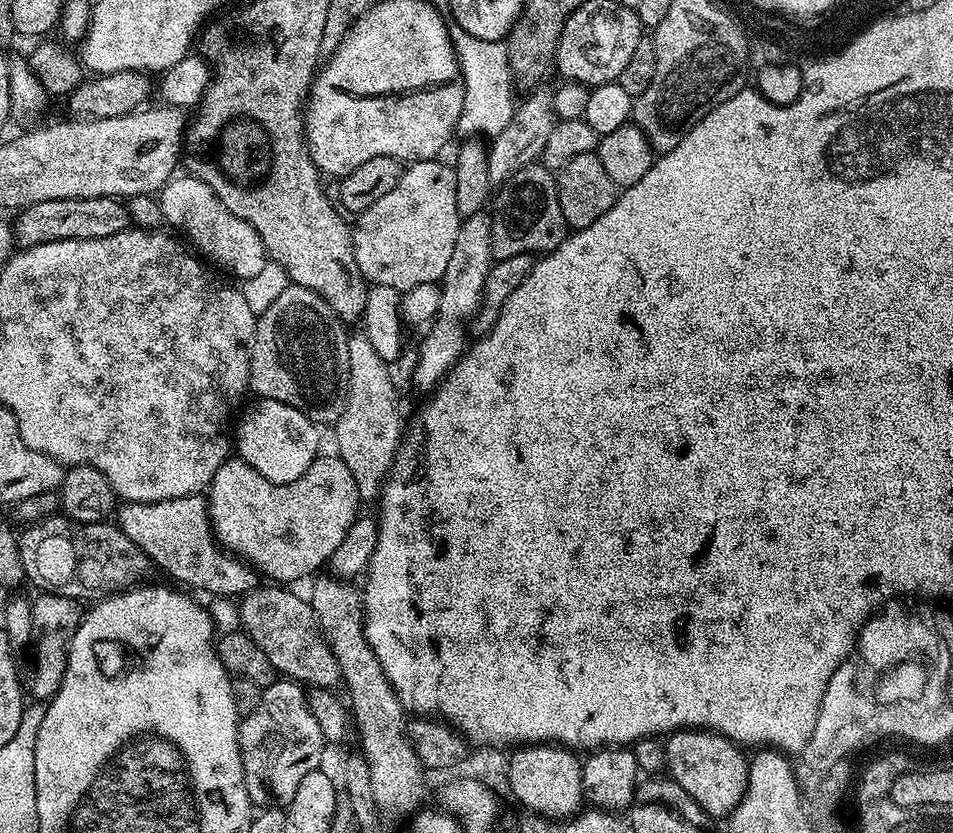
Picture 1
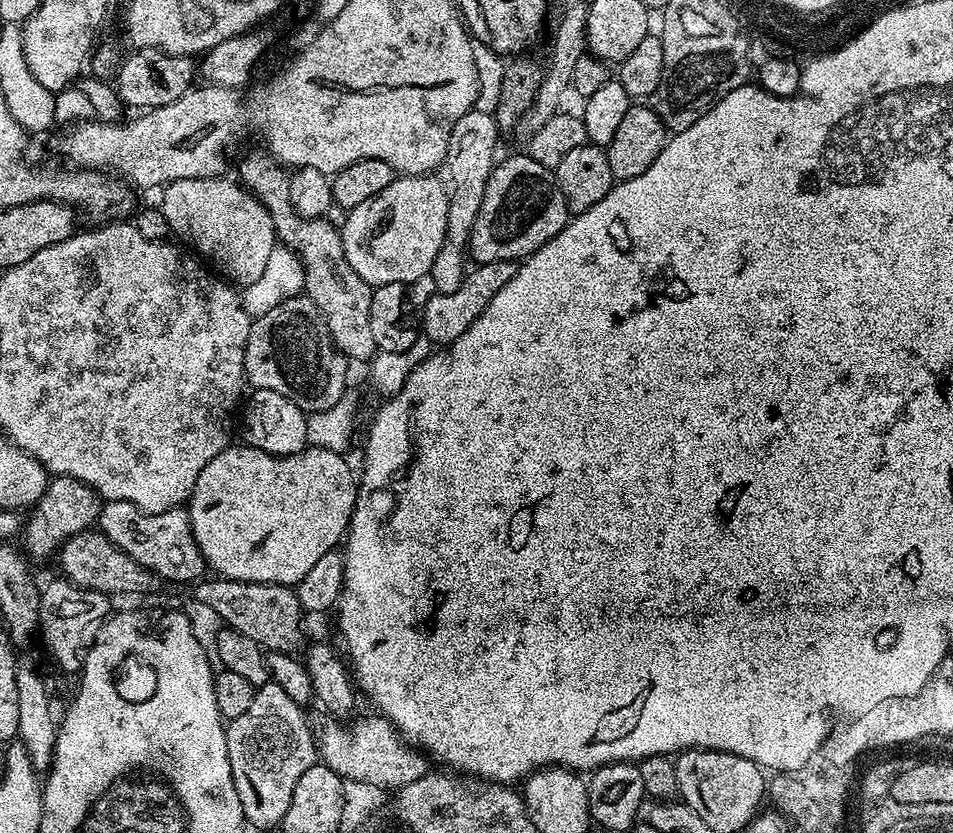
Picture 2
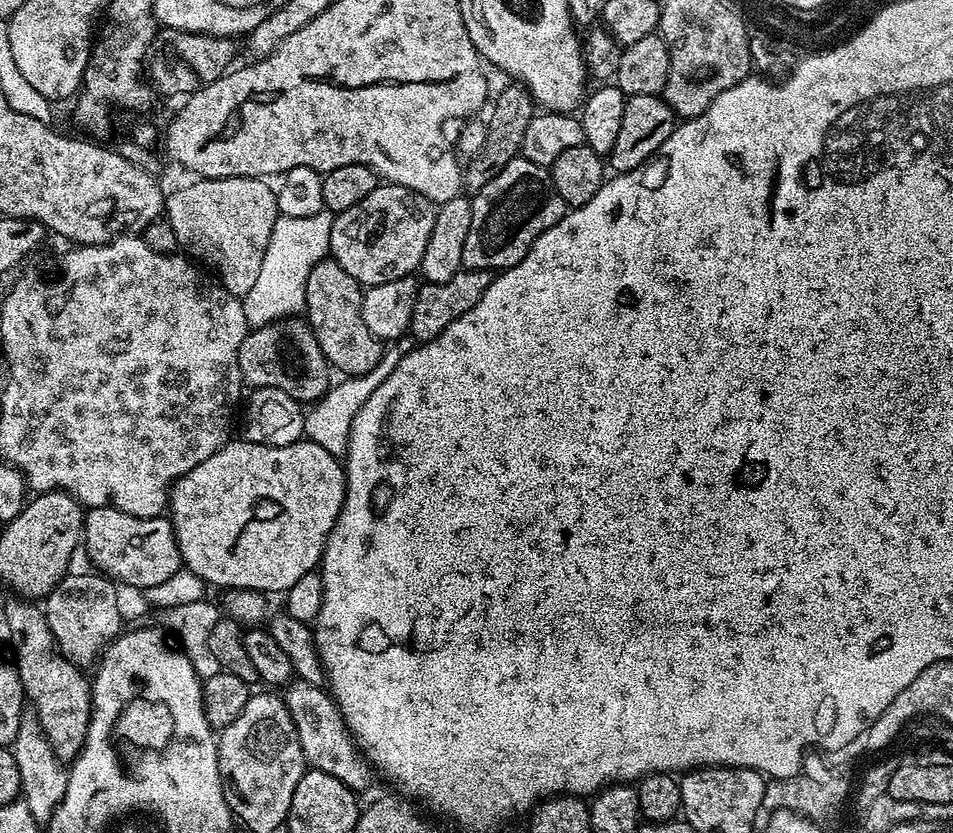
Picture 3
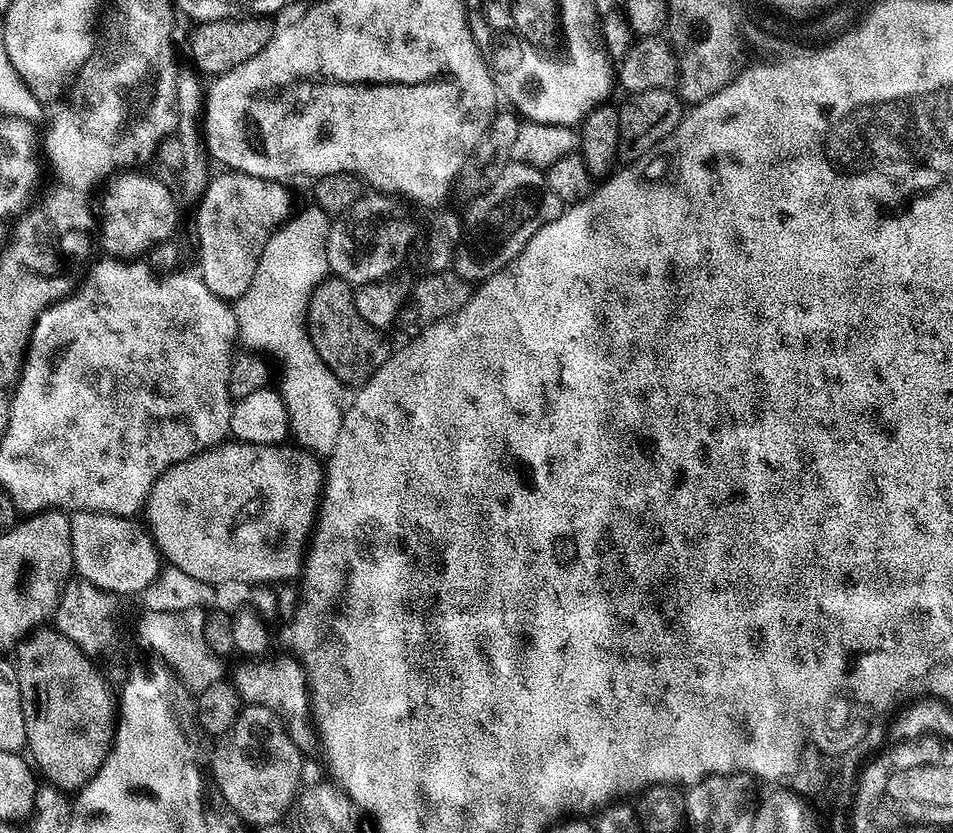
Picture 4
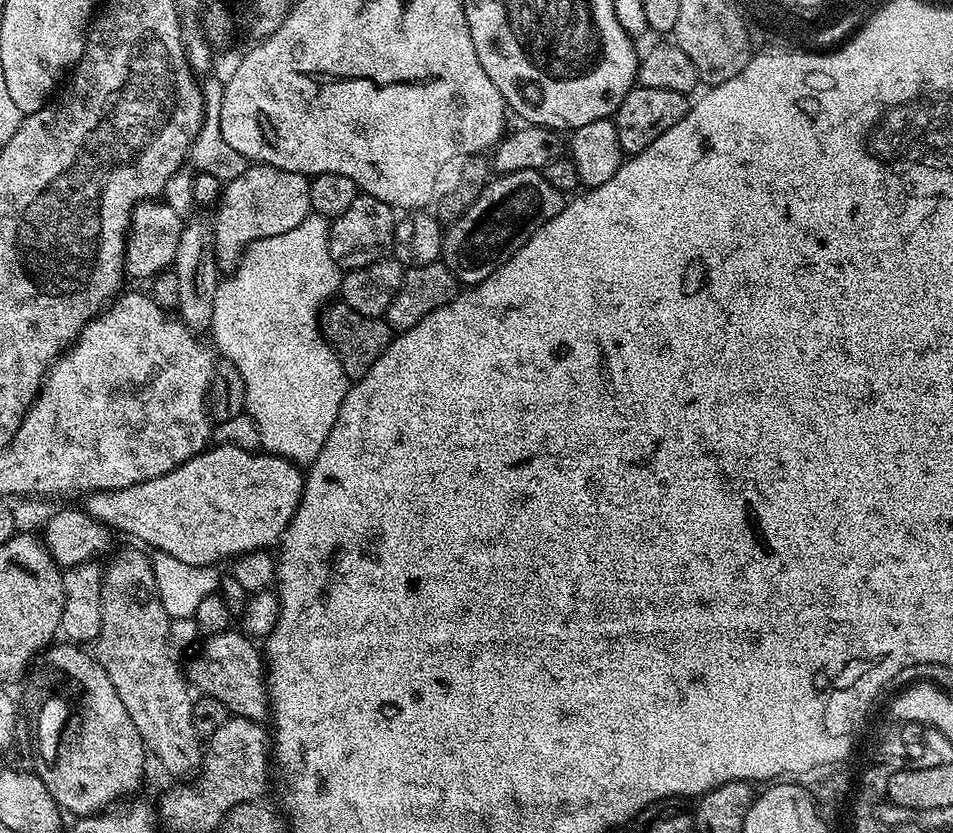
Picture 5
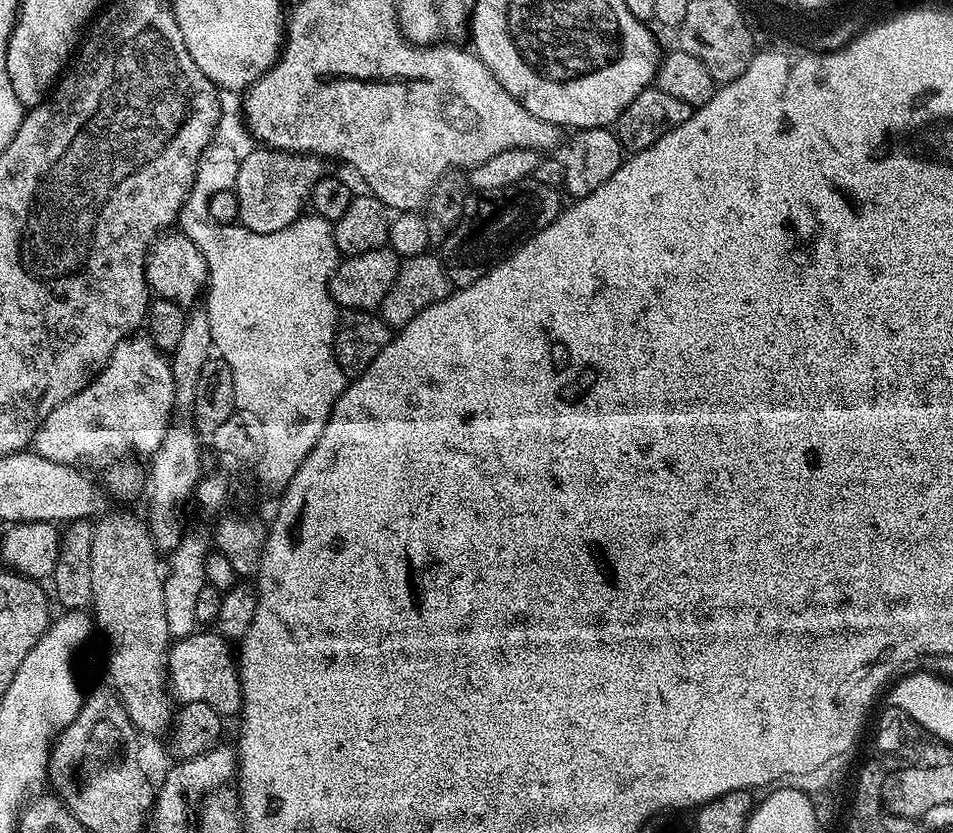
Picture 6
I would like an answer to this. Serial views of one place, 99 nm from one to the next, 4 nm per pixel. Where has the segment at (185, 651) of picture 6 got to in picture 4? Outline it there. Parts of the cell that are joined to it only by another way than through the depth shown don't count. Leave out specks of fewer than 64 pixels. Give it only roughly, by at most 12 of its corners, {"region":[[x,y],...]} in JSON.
{"region":[[293,655],[252,658],[230,675],[245,705],[270,709],[302,750],[311,699]]}

